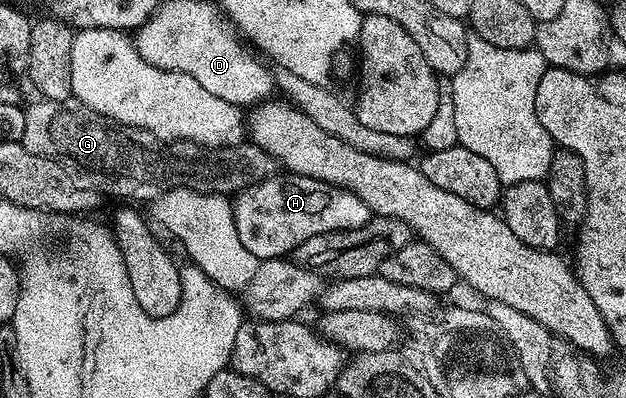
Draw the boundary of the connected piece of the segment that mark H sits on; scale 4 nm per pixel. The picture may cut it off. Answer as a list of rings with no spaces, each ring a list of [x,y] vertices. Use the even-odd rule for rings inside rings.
[[[277,173],[237,191],[232,204],[238,238],[261,261],[287,256],[302,241],[322,233],[349,231],[366,225],[373,213],[356,195],[305,175]]]

